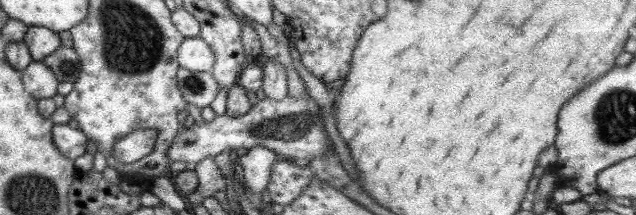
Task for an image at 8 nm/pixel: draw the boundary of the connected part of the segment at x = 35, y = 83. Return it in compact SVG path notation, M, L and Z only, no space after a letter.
M32 61L22 71L22 80L31 95L38 100L52 98L58 93L60 82L42 61Z

